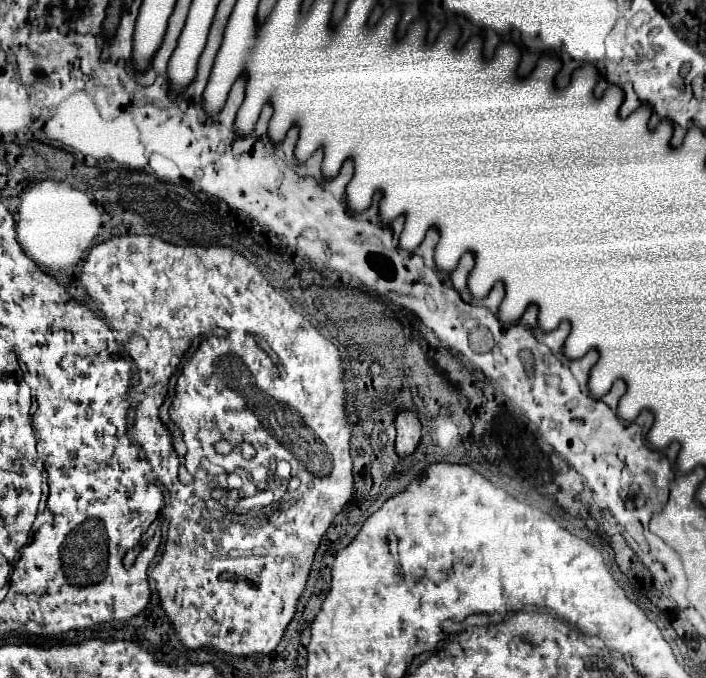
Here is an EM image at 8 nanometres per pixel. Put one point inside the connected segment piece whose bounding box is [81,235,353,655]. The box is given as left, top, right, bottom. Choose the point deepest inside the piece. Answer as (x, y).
(235, 591)

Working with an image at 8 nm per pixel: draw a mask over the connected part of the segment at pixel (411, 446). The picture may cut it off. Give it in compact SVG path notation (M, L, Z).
M401 411L395 419L395 427L397 427L397 441L395 441L397 455L399 457L413 455L421 439L421 425L417 415L413 411Z

